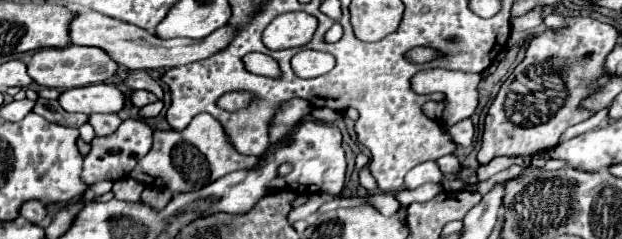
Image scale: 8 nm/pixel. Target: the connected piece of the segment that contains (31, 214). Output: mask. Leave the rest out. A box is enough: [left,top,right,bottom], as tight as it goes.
[19,199,47,223]

